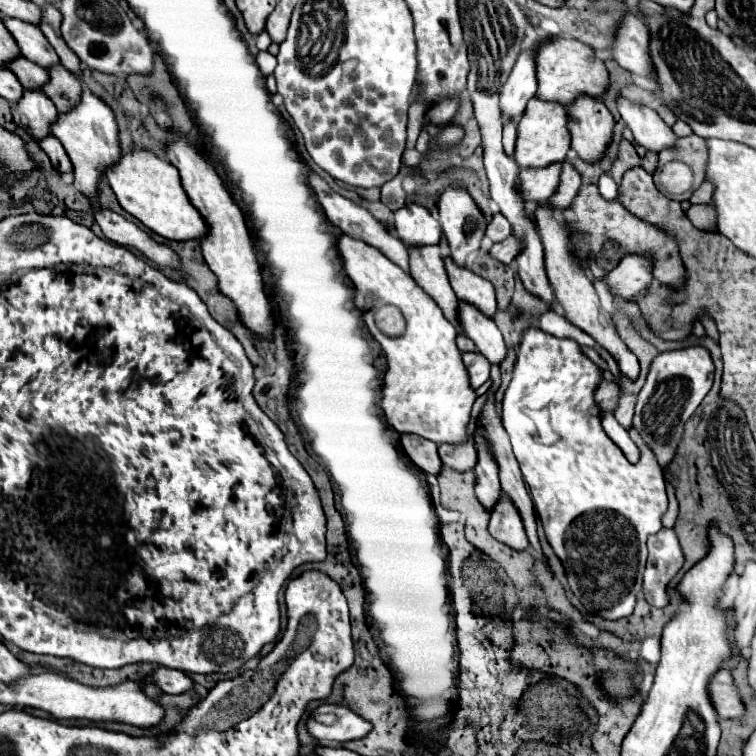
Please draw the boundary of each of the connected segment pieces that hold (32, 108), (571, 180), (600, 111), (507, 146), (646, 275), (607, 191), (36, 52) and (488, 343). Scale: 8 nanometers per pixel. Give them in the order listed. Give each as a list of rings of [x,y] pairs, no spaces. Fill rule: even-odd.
[[[26,90],[22,100],[12,108],[12,114],[14,122],[28,130],[36,142],[52,134],[52,122],[58,118],[58,110],[52,106],[52,100],[36,90]]]
[[[564,160],[564,168],[562,168],[562,176],[560,176],[560,186],[558,190],[550,196],[552,206],[556,206],[558,210],[564,210],[572,204],[574,196],[580,190],[580,176],[578,172]]]
[[[582,96],[568,106],[568,114],[572,150],[576,150],[576,154],[588,164],[604,160],[614,134],[614,118],[604,102]]]
[[[508,118],[506,124],[504,124],[504,150],[508,154],[514,154],[514,144],[516,144],[516,124],[518,120],[516,118]]]
[[[628,254],[620,264],[606,276],[606,284],[612,294],[632,298],[654,284],[652,278],[652,256],[650,254]]]
[[[602,174],[602,176],[600,176],[598,190],[600,190],[600,194],[602,194],[606,200],[612,200],[612,198],[616,198],[616,194],[618,194],[618,186],[614,184],[612,176],[608,176],[608,174]]]
[[[4,18],[4,24],[16,38],[24,58],[36,62],[46,70],[48,66],[52,66],[52,62],[58,62],[58,54],[52,50],[52,46],[48,46],[48,40],[44,38],[44,34],[40,34],[40,28],[16,18]]]
[[[458,300],[460,308],[460,330],[474,340],[478,352],[482,352],[492,364],[500,364],[506,356],[506,344],[502,340],[502,334],[492,318],[486,314],[480,314],[474,306],[468,306],[466,302]]]

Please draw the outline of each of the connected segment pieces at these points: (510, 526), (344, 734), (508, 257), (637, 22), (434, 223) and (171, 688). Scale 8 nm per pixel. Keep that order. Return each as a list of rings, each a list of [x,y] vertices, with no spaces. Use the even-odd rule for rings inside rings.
[[[502,494],[500,502],[496,502],[496,506],[490,510],[488,530],[496,540],[504,542],[514,550],[528,548],[528,538],[524,532],[520,512],[516,512],[516,506],[512,506],[512,500],[508,498],[508,494]]]
[[[322,704],[308,720],[308,732],[320,742],[348,742],[368,736],[372,724],[346,706]]]
[[[510,236],[510,238],[494,244],[494,246],[488,250],[488,256],[500,260],[502,264],[510,264],[510,262],[516,258],[518,250],[520,250],[520,242],[518,242],[514,236]]]
[[[628,14],[618,30],[614,46],[610,48],[612,58],[628,72],[654,80],[656,68],[652,66],[652,58],[648,54],[648,42],[650,42],[648,26],[640,18]]]
[[[406,202],[394,212],[394,226],[398,238],[406,246],[424,246],[438,244],[440,240],[440,222],[420,204]]]
[[[162,666],[154,674],[150,674],[146,682],[158,684],[166,694],[184,694],[186,690],[194,690],[194,680],[188,674],[180,670],[168,670]]]

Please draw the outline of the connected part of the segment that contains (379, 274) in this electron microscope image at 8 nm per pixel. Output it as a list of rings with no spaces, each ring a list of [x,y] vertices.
[[[342,236],[338,240],[338,250],[344,258],[344,270],[356,288],[356,306],[366,308],[366,296],[372,296],[382,304],[400,308],[406,318],[406,332],[400,338],[390,338],[376,328],[372,308],[364,310],[364,322],[370,334],[380,342],[388,360],[382,390],[382,408],[388,424],[398,432],[418,434],[436,444],[456,446],[468,442],[470,414],[478,396],[470,386],[462,354],[456,346],[458,332],[452,322],[448,322],[440,306],[412,282],[412,276],[404,274],[404,270],[390,262],[378,248]]]

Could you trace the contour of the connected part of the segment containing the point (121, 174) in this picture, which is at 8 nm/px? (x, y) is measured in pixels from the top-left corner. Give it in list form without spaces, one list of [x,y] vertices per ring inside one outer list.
[[[136,150],[122,154],[120,162],[116,162],[106,172],[106,180],[112,186],[120,206],[136,216],[148,230],[158,232],[158,236],[164,236],[168,240],[198,240],[208,234],[208,224],[202,222],[204,216],[192,206],[188,200],[178,170],[166,162],[154,156],[146,150]]]

